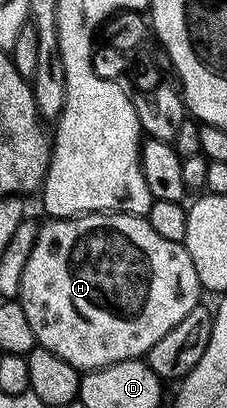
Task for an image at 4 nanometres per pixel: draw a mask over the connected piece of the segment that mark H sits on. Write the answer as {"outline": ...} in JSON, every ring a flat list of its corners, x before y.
{"outline":[[84,212,81,216,61,216,48,219,46,222,48,224,43,222,38,225,36,244,32,248,32,253,29,254,28,261,25,262,17,299,23,305,26,316,29,317,29,326,33,326,36,345,57,354,57,358,65,358,65,362,69,362,74,368,80,370,108,368,111,364,122,360,146,357,153,342,169,334,169,330,173,330,173,326,177,326,177,322,181,322,181,318,185,318,189,310,193,310,200,304,199,279,197,270,193,270,193,258,189,258,187,245,169,242,169,238,161,238,161,234,153,230,153,226,146,218,124,212]]}

